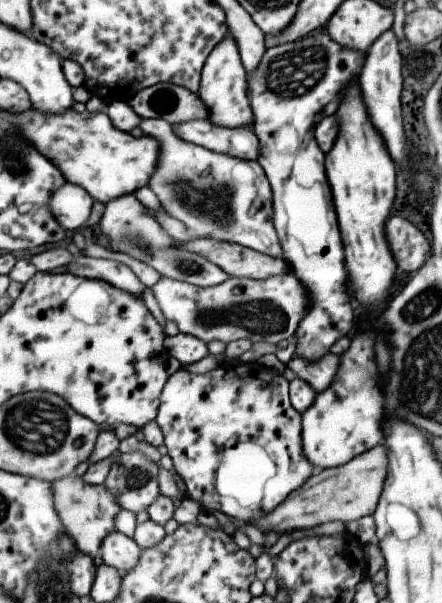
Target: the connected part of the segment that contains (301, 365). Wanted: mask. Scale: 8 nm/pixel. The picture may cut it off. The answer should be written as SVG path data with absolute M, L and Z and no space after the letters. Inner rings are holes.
M327 352L319 360L307 362L297 354L293 354L284 366L289 368L297 379L303 379L317 393L323 392L331 384L339 366L339 358Z

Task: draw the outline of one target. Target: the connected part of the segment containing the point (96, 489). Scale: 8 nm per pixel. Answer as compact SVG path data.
M71 473L51 482L51 500L59 516L59 522L63 524L66 534L73 540L76 549L93 559L95 553L99 552L101 540L115 530L113 518L122 509L117 506L115 498L107 492L106 486L85 484L80 476Z

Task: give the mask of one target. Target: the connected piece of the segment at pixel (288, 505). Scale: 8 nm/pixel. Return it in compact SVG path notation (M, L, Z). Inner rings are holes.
M377 444L341 466L315 471L297 490L287 494L287 498L279 506L275 506L269 514L251 524L261 533L275 530L281 535L284 532L313 528L332 520L345 524L369 516L373 514L383 490L385 468L387 452L385 446Z

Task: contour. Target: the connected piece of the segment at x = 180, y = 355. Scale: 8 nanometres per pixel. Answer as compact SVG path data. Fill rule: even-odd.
M181 332L174 336L165 335L162 345L168 356L175 358L180 366L189 366L208 355L204 341Z

